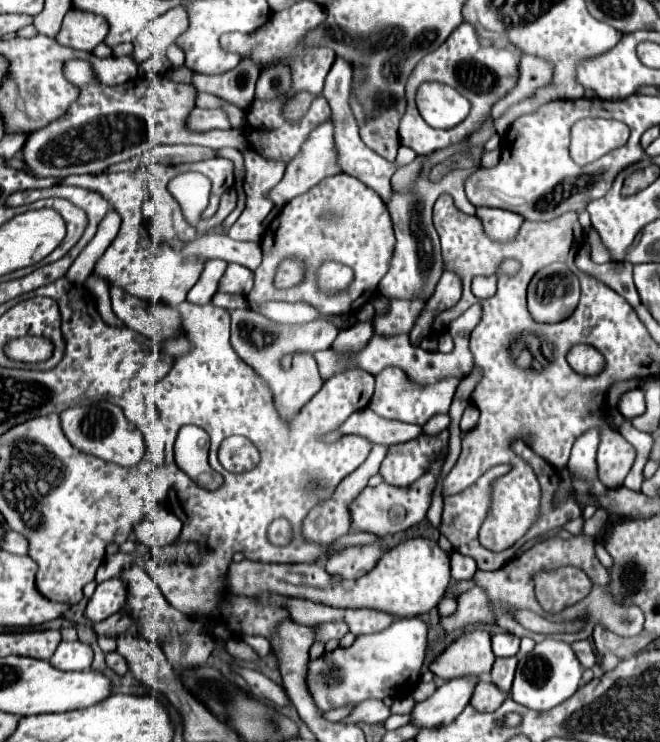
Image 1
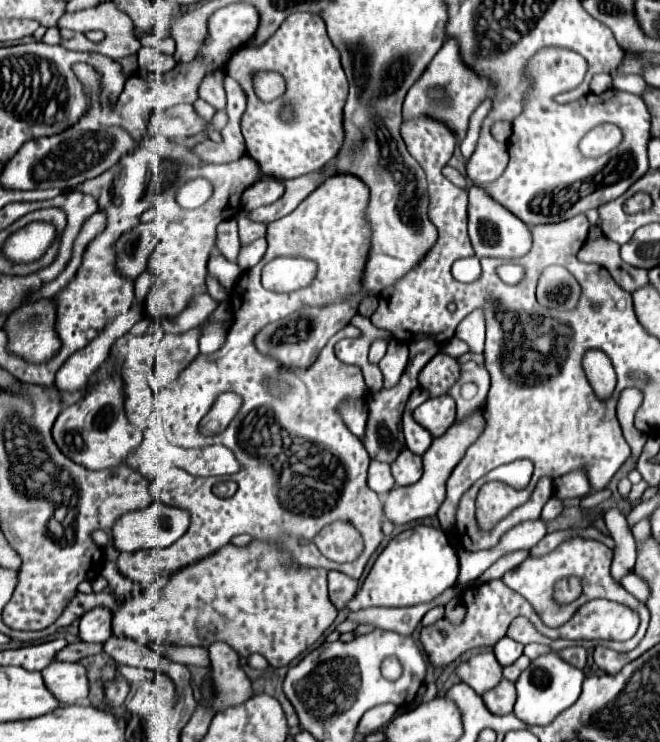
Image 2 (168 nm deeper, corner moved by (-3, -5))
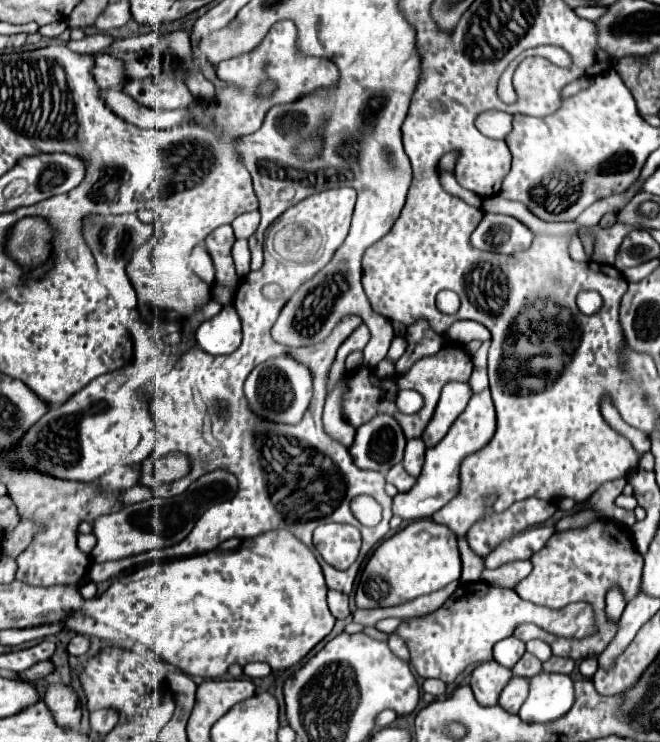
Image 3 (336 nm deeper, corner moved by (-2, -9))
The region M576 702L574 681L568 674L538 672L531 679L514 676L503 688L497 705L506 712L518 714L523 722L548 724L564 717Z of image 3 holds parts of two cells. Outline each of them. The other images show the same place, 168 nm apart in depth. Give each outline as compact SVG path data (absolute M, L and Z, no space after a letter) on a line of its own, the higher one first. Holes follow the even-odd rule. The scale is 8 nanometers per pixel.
M538 672L529 682L529 693L519 709L523 722L548 724L564 717L576 702L574 681L568 674Z
M514 676L509 679L505 688L503 688L497 705L506 712L518 714L523 702L529 693L528 679Z

